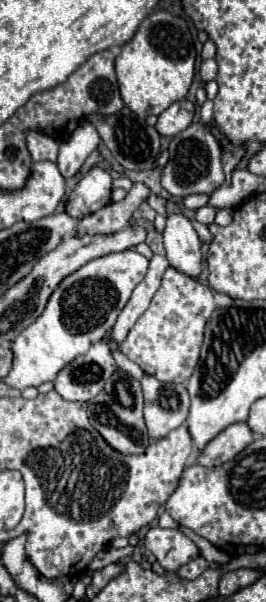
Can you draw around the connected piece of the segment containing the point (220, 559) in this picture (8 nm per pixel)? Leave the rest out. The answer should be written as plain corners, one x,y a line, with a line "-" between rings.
181,527
181,531
199,547
199,553
201,553
201,557
205,557
209,563
227,563
229,561
229,555
225,553
225,551
221,551
221,549
217,549
215,545
211,545
207,539
203,539
203,537
199,537
197,533
193,533
191,529
187,529
187,527

